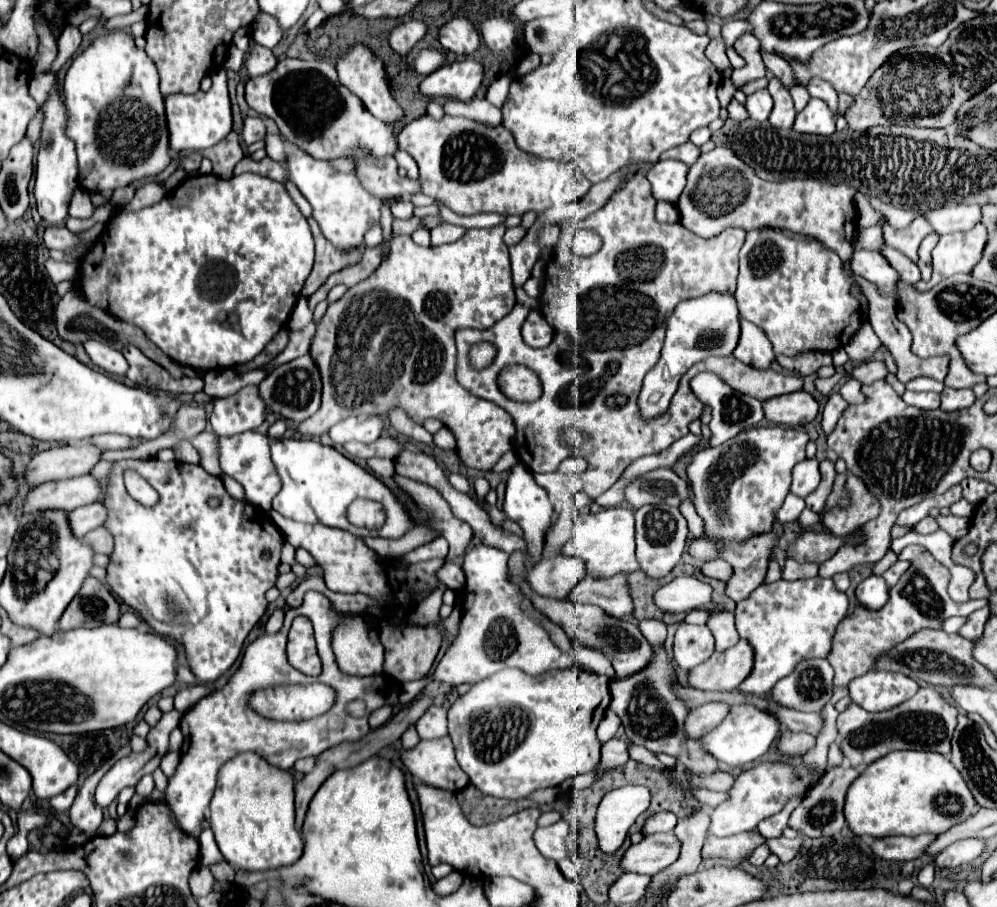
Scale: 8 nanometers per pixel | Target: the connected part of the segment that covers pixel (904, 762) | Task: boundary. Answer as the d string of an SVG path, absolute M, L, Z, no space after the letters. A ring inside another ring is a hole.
M900 750L900 752L890 752L888 756L882 756L880 760L872 762L852 784L852 788L848 790L848 800L844 806L844 814L846 814L846 822L850 826L850 830L856 836L892 836L892 834L904 834L904 836L918 836L918 834L942 834L948 828L952 828L954 824L962 822L968 818L968 814L974 812L976 808L976 800L970 792L970 788L966 786L964 778L960 776L960 772L954 768L954 764L936 754L936 752L918 752L918 750ZM950 802L960 802L960 812L952 814L948 810Z

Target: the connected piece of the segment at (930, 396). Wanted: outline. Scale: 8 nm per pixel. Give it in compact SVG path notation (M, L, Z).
M904 392L904 402L920 410L936 410L940 406L940 394L936 392Z

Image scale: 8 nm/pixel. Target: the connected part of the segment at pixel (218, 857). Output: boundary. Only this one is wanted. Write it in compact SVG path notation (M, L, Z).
M204 830L200 834L200 864L212 866L212 864L218 864L218 862L224 862L224 856L220 854L220 850L214 842L212 830Z

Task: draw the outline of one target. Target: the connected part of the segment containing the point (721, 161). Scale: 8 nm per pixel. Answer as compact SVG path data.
M720 146L702 154L700 160L690 166L688 184L678 200L678 210L682 226L700 238L712 238L726 228L742 228L746 232L764 226L782 228L816 238L846 262L854 250L852 238L858 220L854 210L854 194L854 188L844 184L832 186L820 180L766 182L758 178L756 172L730 148Z

